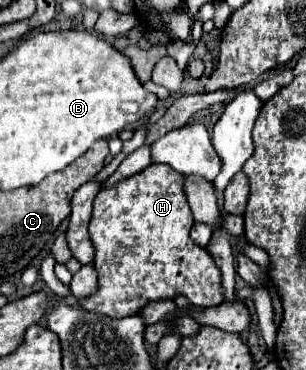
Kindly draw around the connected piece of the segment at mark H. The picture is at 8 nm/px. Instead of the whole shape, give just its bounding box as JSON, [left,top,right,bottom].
[78,163,222,317]

